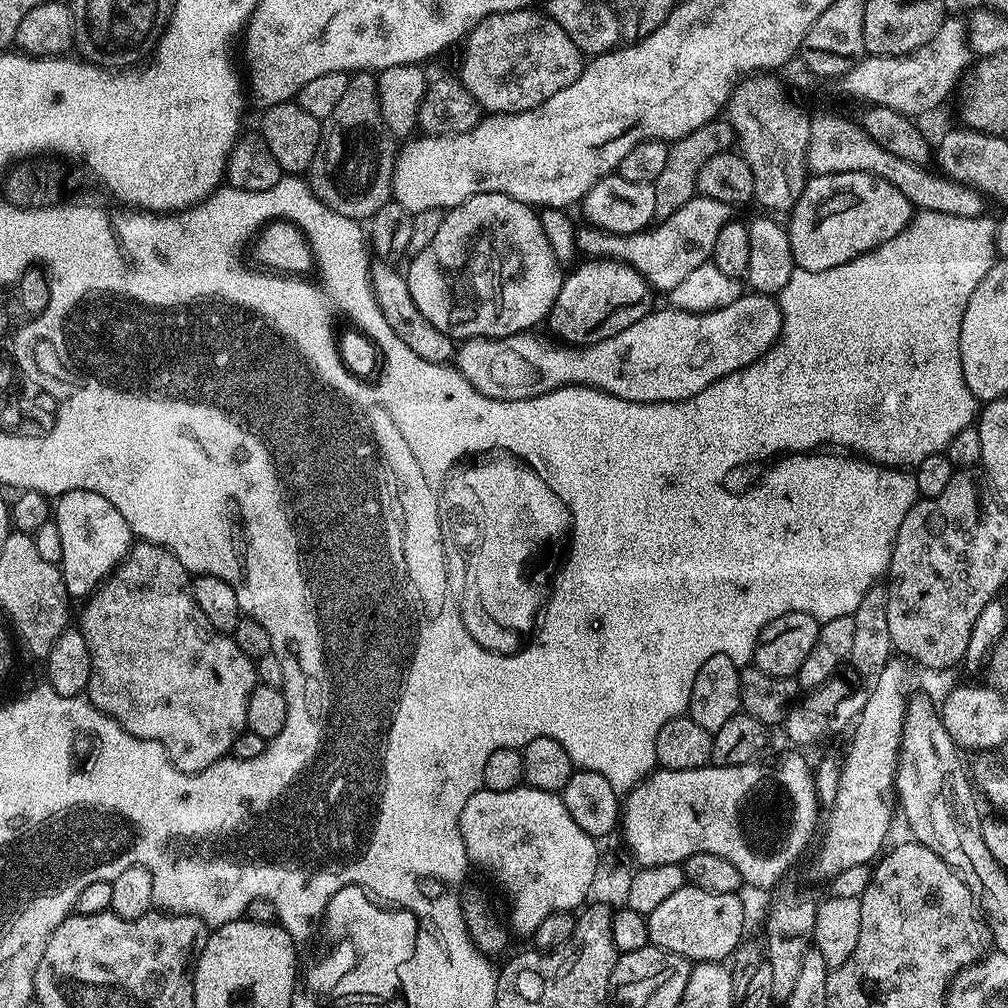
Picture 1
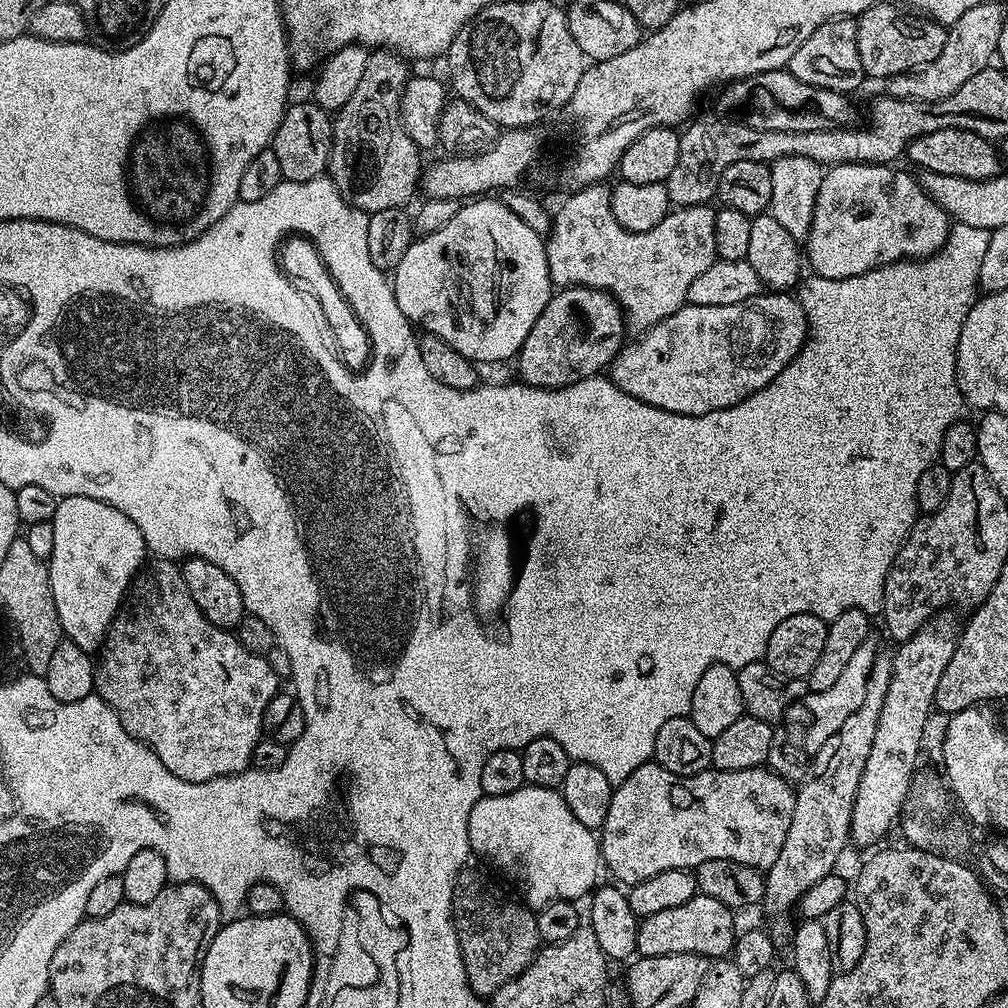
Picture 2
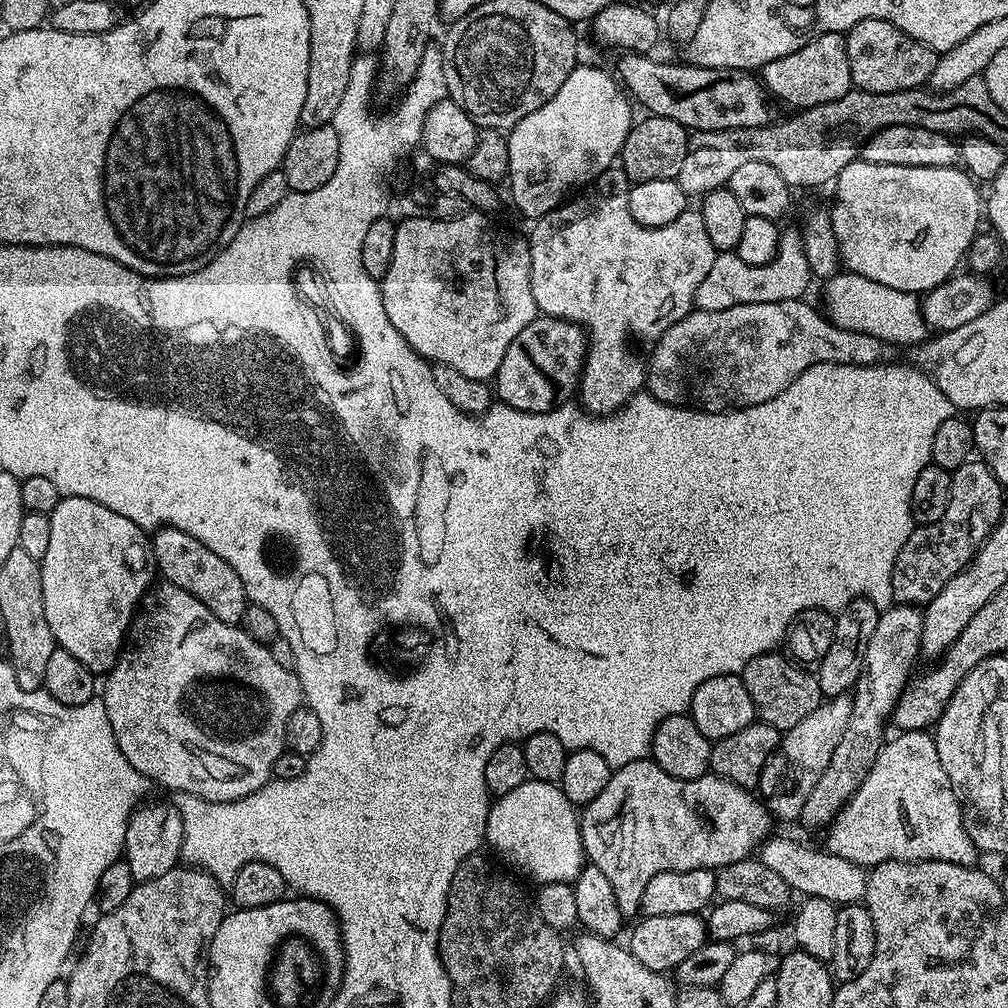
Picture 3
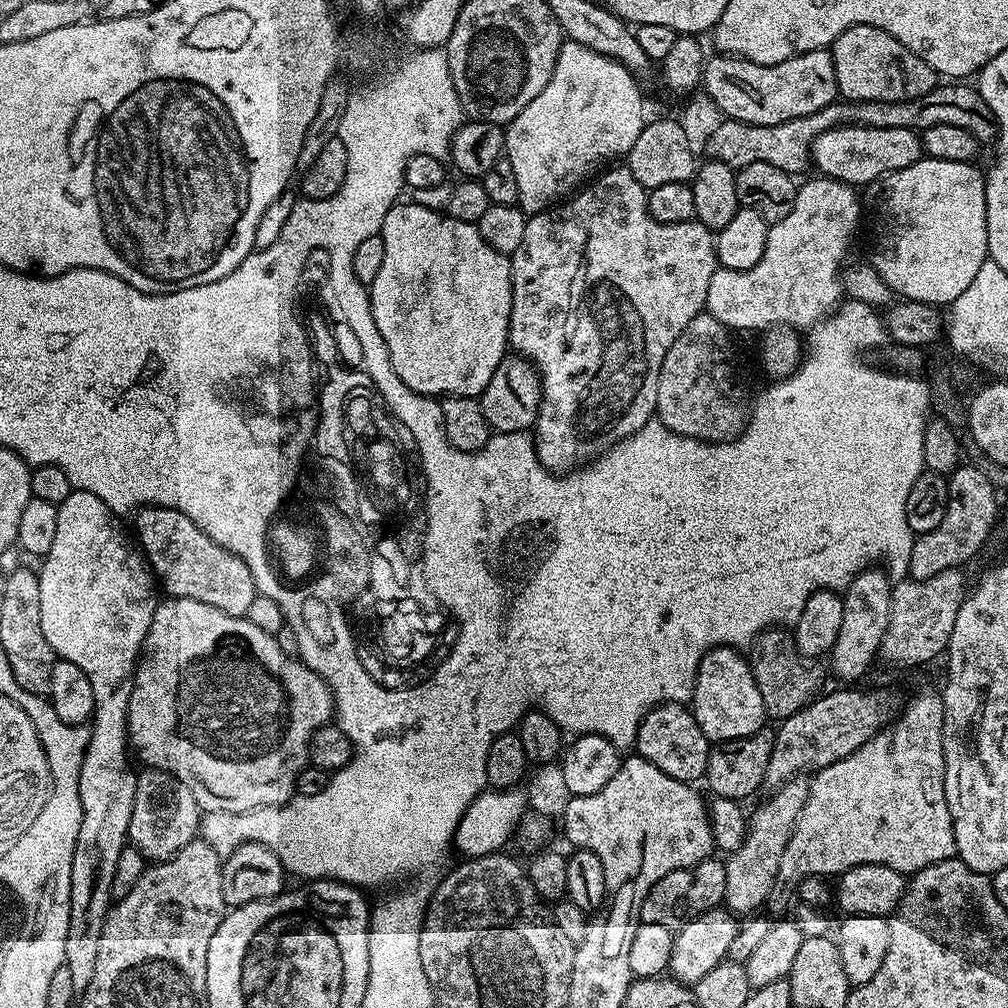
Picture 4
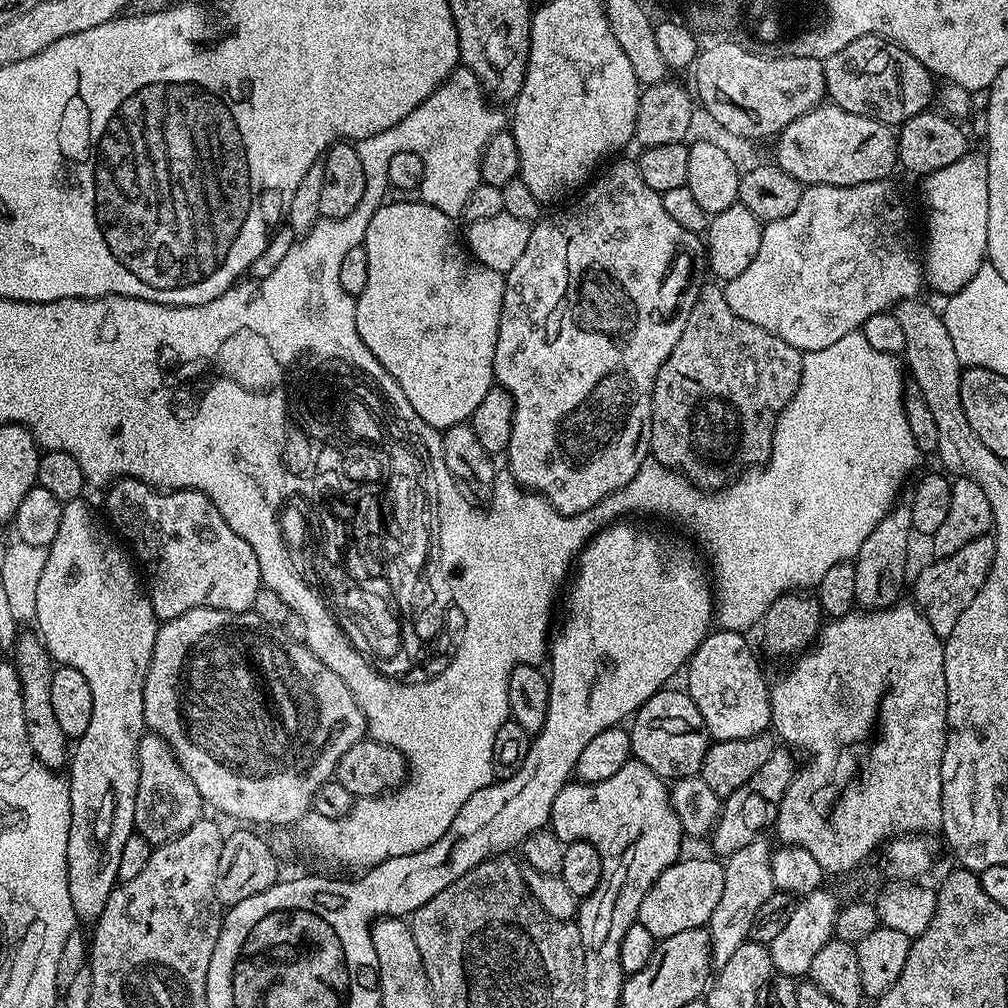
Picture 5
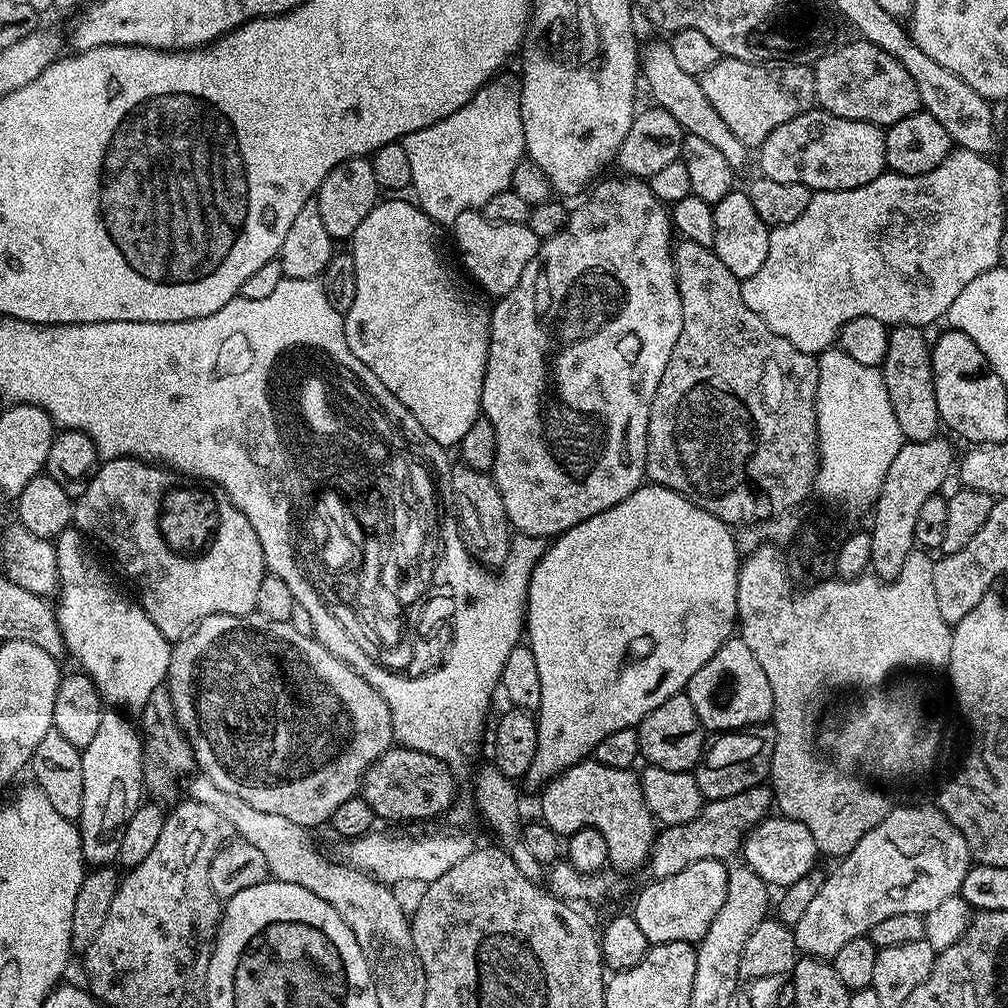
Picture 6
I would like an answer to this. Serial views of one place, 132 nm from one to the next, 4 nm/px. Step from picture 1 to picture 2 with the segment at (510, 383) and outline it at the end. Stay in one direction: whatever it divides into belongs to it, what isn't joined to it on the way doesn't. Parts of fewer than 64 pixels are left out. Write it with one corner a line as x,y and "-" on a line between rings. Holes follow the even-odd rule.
765,291
734,306
698,306
687,303
670,318
658,322
636,340
625,343
610,365
610,379
626,394
683,416
701,416
740,404
750,394
762,390
802,350
808,339
808,319
799,299
788,292

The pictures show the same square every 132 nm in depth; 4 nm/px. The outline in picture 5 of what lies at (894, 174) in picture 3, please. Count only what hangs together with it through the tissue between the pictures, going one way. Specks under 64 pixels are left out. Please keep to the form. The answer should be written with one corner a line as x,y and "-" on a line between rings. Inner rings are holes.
968,151
965,156
958,158
958,162
945,166
943,170
934,170
934,174
923,177
924,184
924,204
928,207
928,249
922,252
922,267
924,269
924,278
927,287
932,287
934,291
941,292
944,298
953,296
958,290
962,290
962,286
966,286
966,282
970,282
970,278
974,278
974,274
978,274
978,270
986,262
988,255
988,215
990,214
990,194
988,193
988,158
983,151

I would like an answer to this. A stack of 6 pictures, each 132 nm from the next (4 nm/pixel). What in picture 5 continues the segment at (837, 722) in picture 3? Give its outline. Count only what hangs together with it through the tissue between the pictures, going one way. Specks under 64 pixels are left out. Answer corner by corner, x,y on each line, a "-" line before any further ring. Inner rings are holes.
761,838
750,842
750,846
742,846
742,850
723,861
722,898
718,898
718,906
714,906
714,914
706,925
712,936
712,958
717,965
726,963
734,955
734,950
738,950
738,946
742,946
751,937
752,923
758,910
762,910
766,898
777,891
774,874
770,870
773,849
768,848
766,841

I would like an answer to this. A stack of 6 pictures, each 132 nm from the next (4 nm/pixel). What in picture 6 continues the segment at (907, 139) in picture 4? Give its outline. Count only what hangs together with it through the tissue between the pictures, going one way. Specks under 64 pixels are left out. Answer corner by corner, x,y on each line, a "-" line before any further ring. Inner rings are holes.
823,110
803,112
798,118
790,118
790,122
782,122
778,130
771,132
758,145
759,171
765,176
774,178
774,182
798,182
817,192
850,190
858,186
866,186
866,182
874,182
874,178
878,178
886,171
884,134
885,129
878,124
838,118

